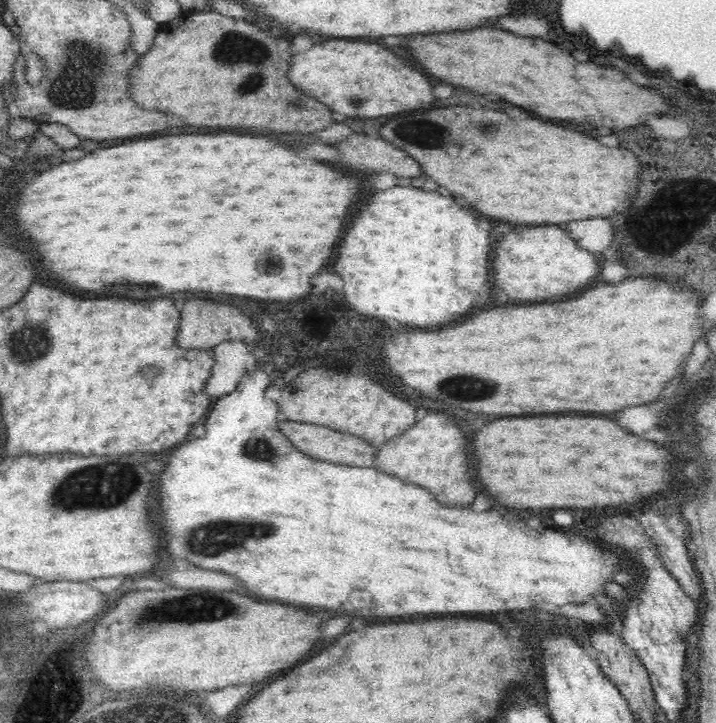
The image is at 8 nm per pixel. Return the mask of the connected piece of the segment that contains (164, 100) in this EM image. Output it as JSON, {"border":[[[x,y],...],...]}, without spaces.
{"border":[[[183,12],[182,16],[167,23],[160,23],[157,35],[148,54],[140,58],[140,70],[132,72],[132,96],[138,104],[152,110],[176,112],[194,126],[238,126],[238,128],[260,128],[272,132],[316,132],[328,128],[332,121],[332,110],[320,101],[288,82],[290,68],[290,40],[274,38],[268,32],[258,32],[243,18],[224,16],[216,12]]]}

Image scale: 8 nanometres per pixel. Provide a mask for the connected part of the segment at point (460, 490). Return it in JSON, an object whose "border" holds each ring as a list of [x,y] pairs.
{"border":[[[428,414],[406,432],[382,444],[376,452],[375,467],[432,490],[436,498],[448,506],[470,504],[478,494],[474,472],[470,468],[470,454],[464,448],[464,434],[460,432],[456,418],[450,414]]]}

